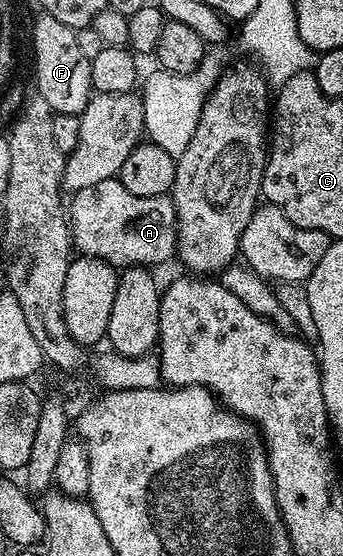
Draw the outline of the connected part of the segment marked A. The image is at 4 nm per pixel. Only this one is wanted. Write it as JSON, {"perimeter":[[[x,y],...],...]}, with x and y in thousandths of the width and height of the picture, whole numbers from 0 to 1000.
{"perimeter":[[[332,318],[321,324],[297,324],[265,338],[219,344],[207,356],[210,439],[236,459],[318,471],[341,482],[364,478],[455,482],[464,471],[490,471],[507,464],[513,457],[513,371],[490,349],[391,353],[391,345],[367,345],[347,318]]]}

